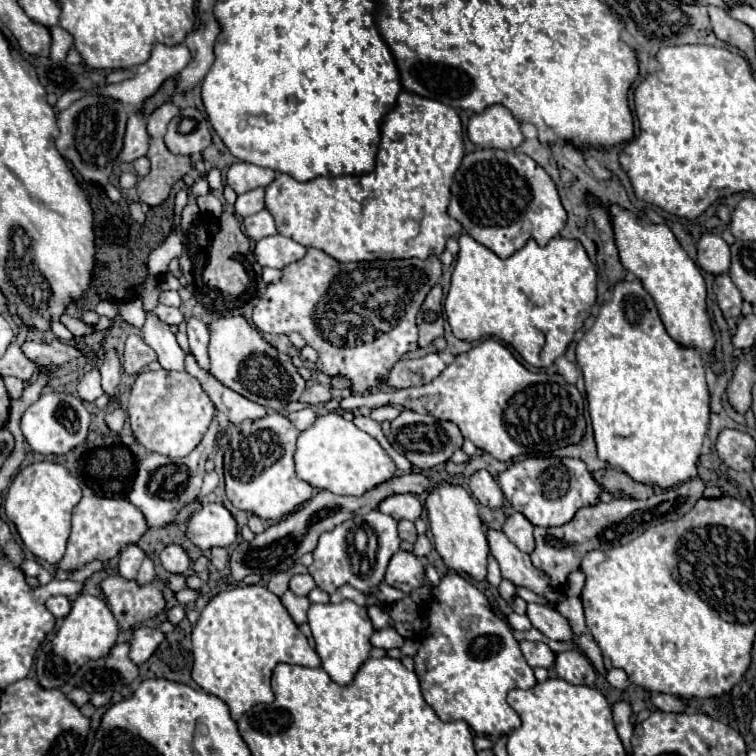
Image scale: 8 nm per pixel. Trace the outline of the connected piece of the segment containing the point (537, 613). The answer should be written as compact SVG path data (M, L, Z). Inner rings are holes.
M529 604L527 606L527 618L531 624L541 630L545 636L551 640L573 640L573 628L565 616L561 616L555 608L551 606L539 606L539 604Z

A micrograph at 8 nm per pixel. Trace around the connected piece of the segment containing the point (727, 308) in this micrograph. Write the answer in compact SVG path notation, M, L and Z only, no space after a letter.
M727 274L715 276L713 292L715 292L715 300L723 312L723 318L739 318L741 316L741 304L743 304L741 292L739 292L739 288L735 288L735 284L731 282L731 278Z

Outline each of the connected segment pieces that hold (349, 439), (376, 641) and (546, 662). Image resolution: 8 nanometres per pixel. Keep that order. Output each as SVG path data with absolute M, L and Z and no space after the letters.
M335 412L319 416L311 428L301 432L297 440L295 468L297 478L309 482L313 488L351 496L363 496L363 492L393 480L397 474L397 466L383 446L373 436L359 430L353 422L343 420Z
M389 626L389 628L377 630L377 632L371 636L371 644L377 646L377 648L385 648L385 650L401 648L401 646L403 646L403 636L397 634L397 630L395 630L393 626Z
M521 642L521 652L531 668L551 668L555 666L555 652L545 642Z

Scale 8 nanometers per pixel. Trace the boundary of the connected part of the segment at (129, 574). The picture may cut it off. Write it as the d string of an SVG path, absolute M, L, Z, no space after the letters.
M129 544L121 554L119 554L119 572L125 578L135 578L137 570L143 560L143 550L137 544Z

